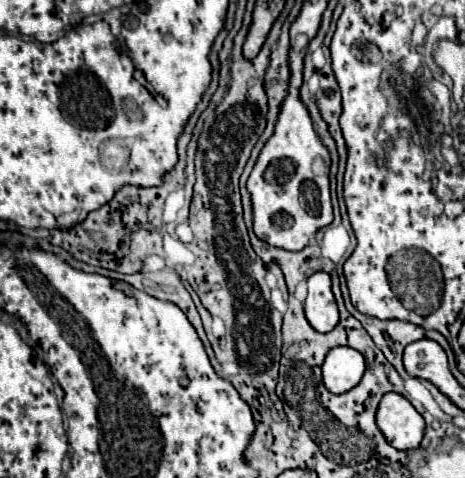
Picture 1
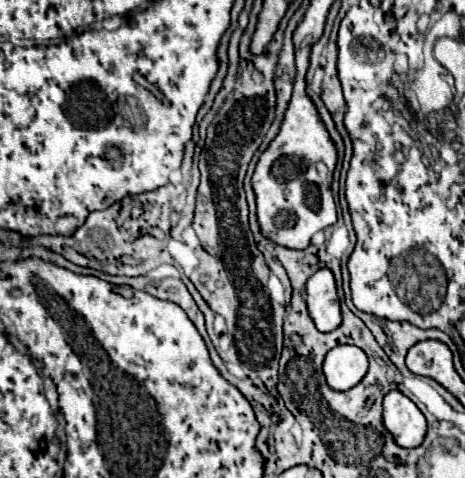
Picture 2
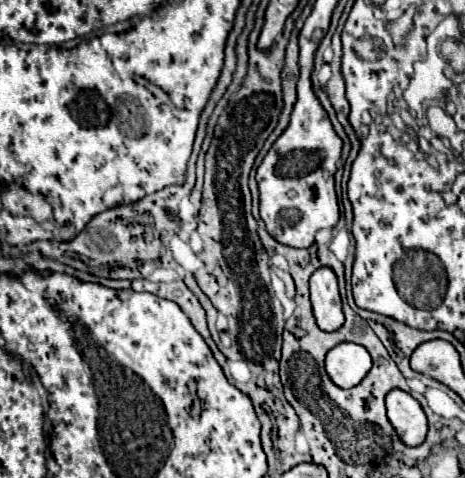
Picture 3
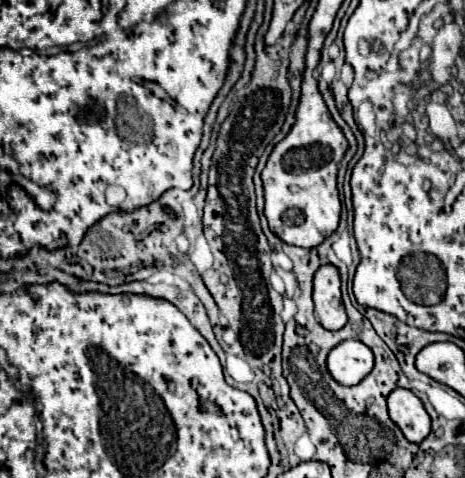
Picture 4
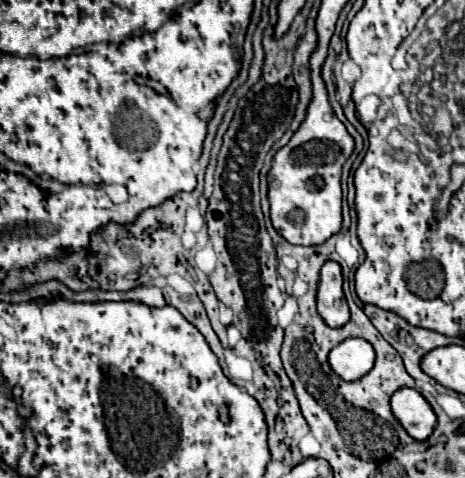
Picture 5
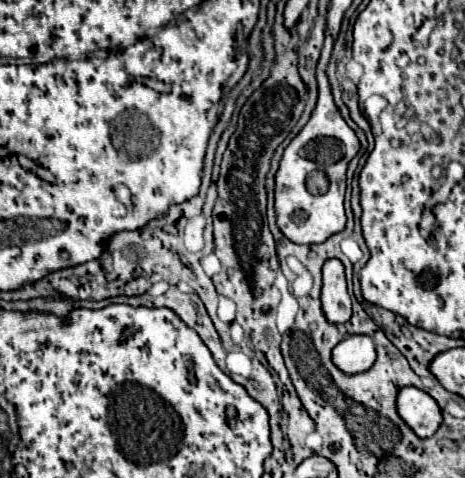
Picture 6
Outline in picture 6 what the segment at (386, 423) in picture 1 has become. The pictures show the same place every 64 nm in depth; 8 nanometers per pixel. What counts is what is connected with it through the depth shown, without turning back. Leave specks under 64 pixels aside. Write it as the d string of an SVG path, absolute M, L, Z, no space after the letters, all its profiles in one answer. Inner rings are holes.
M414 386L398 392L396 410L418 438L430 438L442 424L442 412L434 398Z

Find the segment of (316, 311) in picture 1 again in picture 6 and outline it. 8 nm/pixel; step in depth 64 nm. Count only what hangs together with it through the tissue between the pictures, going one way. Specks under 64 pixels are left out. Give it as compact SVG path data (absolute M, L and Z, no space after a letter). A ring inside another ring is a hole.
M332 258L326 260L322 266L322 312L330 324L342 326L352 316L350 296L346 290L346 278L344 278L344 266L340 260Z

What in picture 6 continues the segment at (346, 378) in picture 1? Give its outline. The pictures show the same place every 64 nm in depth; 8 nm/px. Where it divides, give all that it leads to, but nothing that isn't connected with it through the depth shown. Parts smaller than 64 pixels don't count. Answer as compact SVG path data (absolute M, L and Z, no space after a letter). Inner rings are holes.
M346 336L332 350L332 362L344 374L360 374L372 368L376 346L370 336Z

